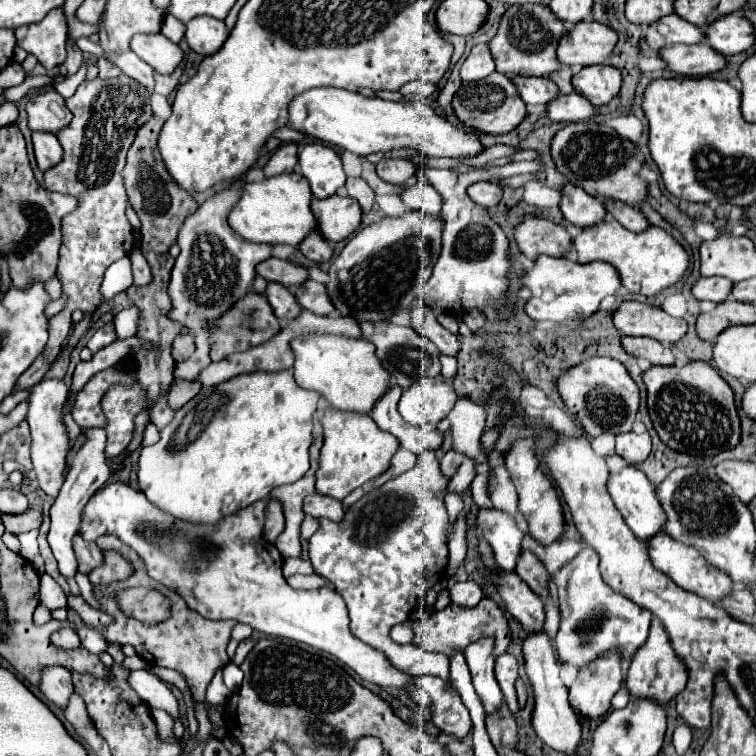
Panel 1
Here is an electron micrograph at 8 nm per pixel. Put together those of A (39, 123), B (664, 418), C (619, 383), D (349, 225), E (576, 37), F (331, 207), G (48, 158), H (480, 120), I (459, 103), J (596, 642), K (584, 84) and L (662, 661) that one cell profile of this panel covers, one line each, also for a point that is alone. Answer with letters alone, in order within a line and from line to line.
A
B
C
D F
E
G
H I
J
K
L

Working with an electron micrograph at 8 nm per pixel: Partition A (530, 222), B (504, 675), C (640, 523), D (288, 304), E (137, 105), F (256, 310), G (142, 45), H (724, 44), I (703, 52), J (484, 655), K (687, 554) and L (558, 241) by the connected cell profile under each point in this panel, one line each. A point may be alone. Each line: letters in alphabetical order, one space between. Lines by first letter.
A L
B
C
D
E
F
G
H
I
J
K

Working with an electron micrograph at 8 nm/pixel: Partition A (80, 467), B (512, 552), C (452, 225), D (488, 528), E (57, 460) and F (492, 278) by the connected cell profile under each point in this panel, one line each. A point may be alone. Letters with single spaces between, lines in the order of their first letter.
A
B D
C F
E

